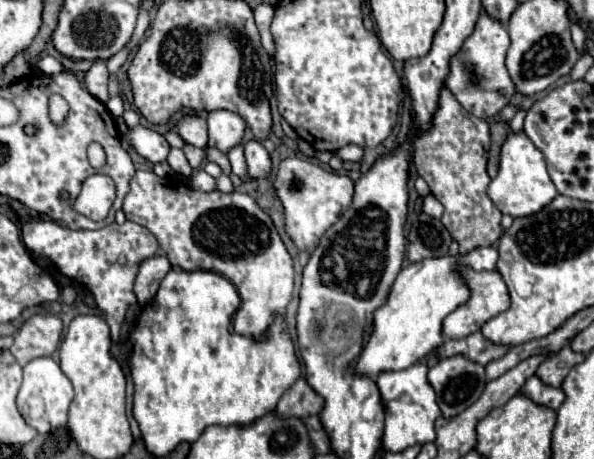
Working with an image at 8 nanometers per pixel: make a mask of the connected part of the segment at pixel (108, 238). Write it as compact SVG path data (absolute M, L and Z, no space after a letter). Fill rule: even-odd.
M31 220L23 226L23 244L27 246L29 252L47 256L49 260L55 262L61 274L85 284L89 292L93 294L97 306L105 312L105 320L111 328L111 336L117 342L119 340L119 328L125 318L125 312L131 304L137 304L137 296L133 292L133 282L139 270L139 264L145 258L151 258L159 244L153 238L153 234L135 224L135 222L125 222L125 224L111 224L99 230L69 230L53 220ZM119 254L127 256L127 264L119 266L117 258Z

